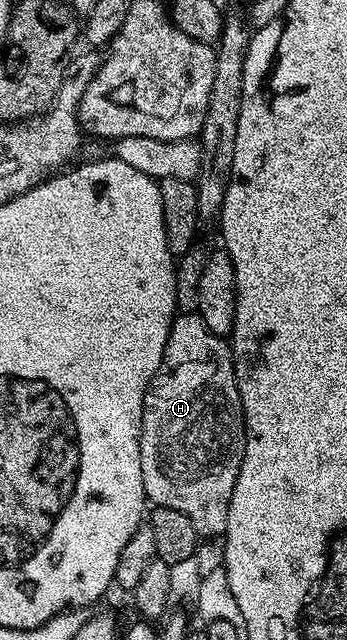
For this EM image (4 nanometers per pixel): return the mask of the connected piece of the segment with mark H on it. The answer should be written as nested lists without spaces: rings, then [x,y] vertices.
[[[197,313],[191,315],[179,314],[174,320],[172,329],[168,333],[168,345],[164,345],[164,357],[160,361],[160,369],[154,374],[149,387],[146,388],[144,405],[142,406],[142,432],[140,433],[140,473],[144,481],[146,498],[151,504],[168,509],[176,509],[184,513],[198,530],[199,536],[225,536],[228,525],[228,505],[232,501],[232,489],[236,485],[236,477],[240,473],[240,465],[246,448],[246,418],[242,416],[242,402],[234,376],[234,352],[231,344],[223,336],[214,335],[204,325],[202,316]]]

